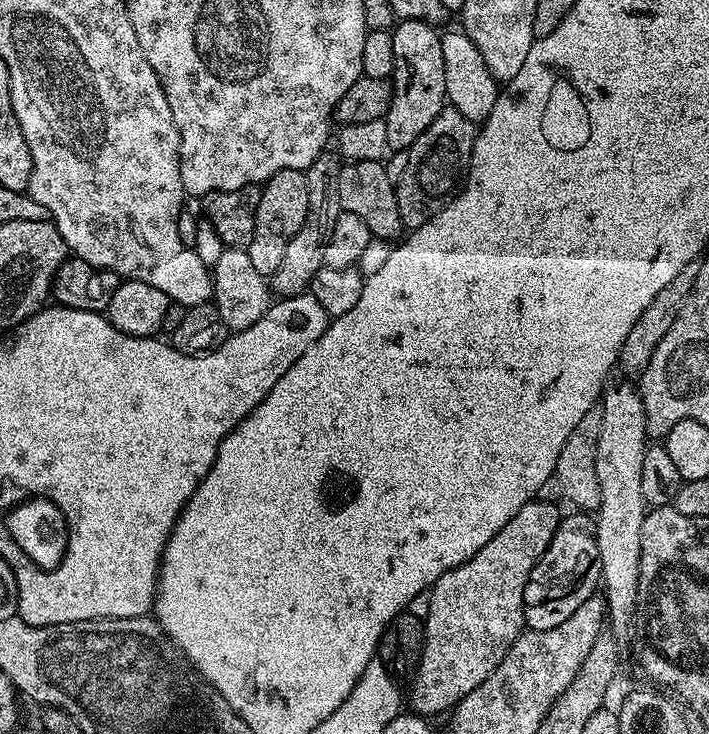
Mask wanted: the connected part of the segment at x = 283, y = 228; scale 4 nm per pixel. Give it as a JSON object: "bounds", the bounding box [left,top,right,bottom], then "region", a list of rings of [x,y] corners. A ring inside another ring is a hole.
{"bounds":[247,170,310,278],"region":[[[278,170],[270,179],[264,181],[259,189],[260,197],[254,214],[254,238],[250,238],[247,252],[250,262],[258,274],[270,278],[282,266],[282,258],[286,258],[286,246],[290,246],[290,238],[302,230],[302,222],[306,222],[306,210],[310,206],[310,190],[306,190],[306,175],[298,170]]]}

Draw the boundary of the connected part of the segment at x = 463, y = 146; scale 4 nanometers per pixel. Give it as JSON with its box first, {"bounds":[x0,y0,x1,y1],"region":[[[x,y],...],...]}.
{"bounds":[394,106,477,229],"region":[[[445,106],[438,118],[434,118],[434,122],[430,122],[430,126],[426,126],[426,130],[422,130],[412,147],[407,149],[408,157],[402,170],[402,178],[394,182],[398,214],[405,229],[422,227],[432,217],[431,204],[435,200],[443,201],[461,183],[462,177],[468,171],[468,164],[472,161],[477,131],[477,125],[470,118],[458,114],[454,107]]]}

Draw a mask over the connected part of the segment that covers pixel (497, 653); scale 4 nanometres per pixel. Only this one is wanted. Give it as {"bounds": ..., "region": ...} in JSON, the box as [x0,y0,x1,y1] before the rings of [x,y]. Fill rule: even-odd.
{"bounds":[410,498,562,718],"region":[[[545,498],[531,500],[474,558],[470,558],[462,566],[442,574],[438,582],[430,589],[429,614],[423,619],[424,622],[424,649],[420,665],[416,675],[410,681],[412,687],[412,708],[413,713],[425,718],[432,718],[435,712],[447,713],[456,707],[470,690],[478,690],[486,678],[490,678],[492,671],[499,666],[502,658],[510,650],[510,646],[525,631],[524,622],[524,591],[526,582],[532,573],[532,567],[537,560],[546,554],[554,534],[558,530],[562,519],[562,512],[559,512],[550,501]]]}

